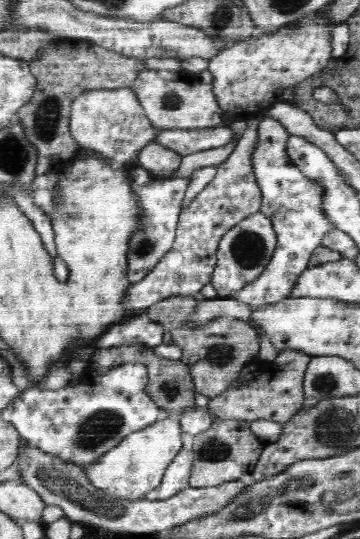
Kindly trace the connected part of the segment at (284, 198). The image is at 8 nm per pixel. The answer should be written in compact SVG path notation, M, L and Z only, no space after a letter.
M263 116L257 129L259 142L253 154L256 181L263 193L260 213L272 219L277 246L268 268L252 285L245 286L233 296L235 302L245 302L253 310L290 298L301 274L308 269L313 251L322 245L322 236L333 230L335 223L323 211L324 190L321 185L307 178L287 154L290 134L277 119Z

